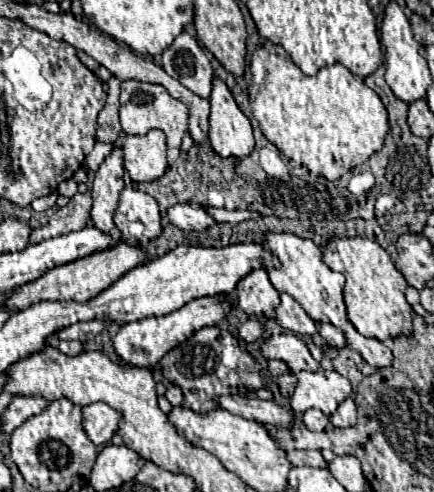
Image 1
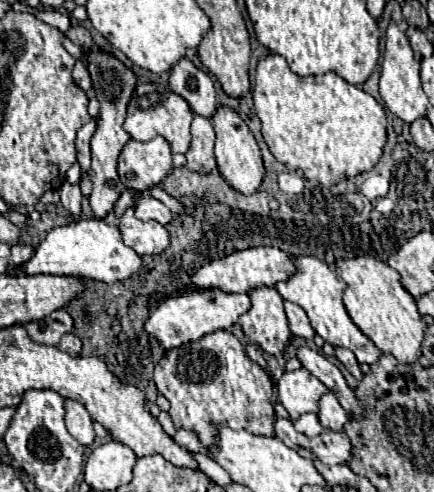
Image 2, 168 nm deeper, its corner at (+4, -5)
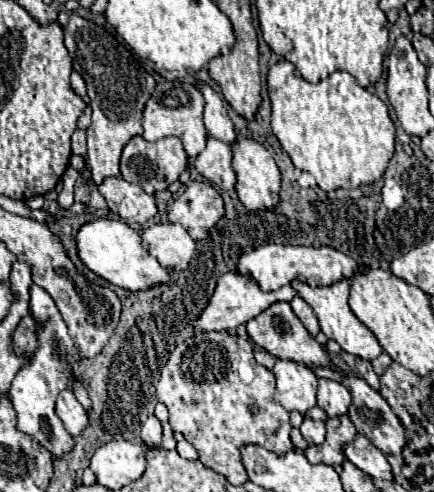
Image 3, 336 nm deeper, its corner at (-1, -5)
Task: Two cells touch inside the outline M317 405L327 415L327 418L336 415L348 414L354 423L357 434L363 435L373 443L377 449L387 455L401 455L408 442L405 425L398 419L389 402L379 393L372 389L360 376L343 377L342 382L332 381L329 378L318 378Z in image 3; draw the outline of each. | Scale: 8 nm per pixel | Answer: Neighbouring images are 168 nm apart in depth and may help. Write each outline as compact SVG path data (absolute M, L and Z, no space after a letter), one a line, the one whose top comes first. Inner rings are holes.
M360 376L343 377L342 384L347 387L352 396L348 410L351 422L354 423L357 434L363 435L373 443L377 449L387 455L401 455L408 442L405 425L398 419L389 402L379 393L379 390L372 389Z
M319 377L316 400L318 407L324 410L327 418L332 418L336 415L348 414L352 396L342 382Z

